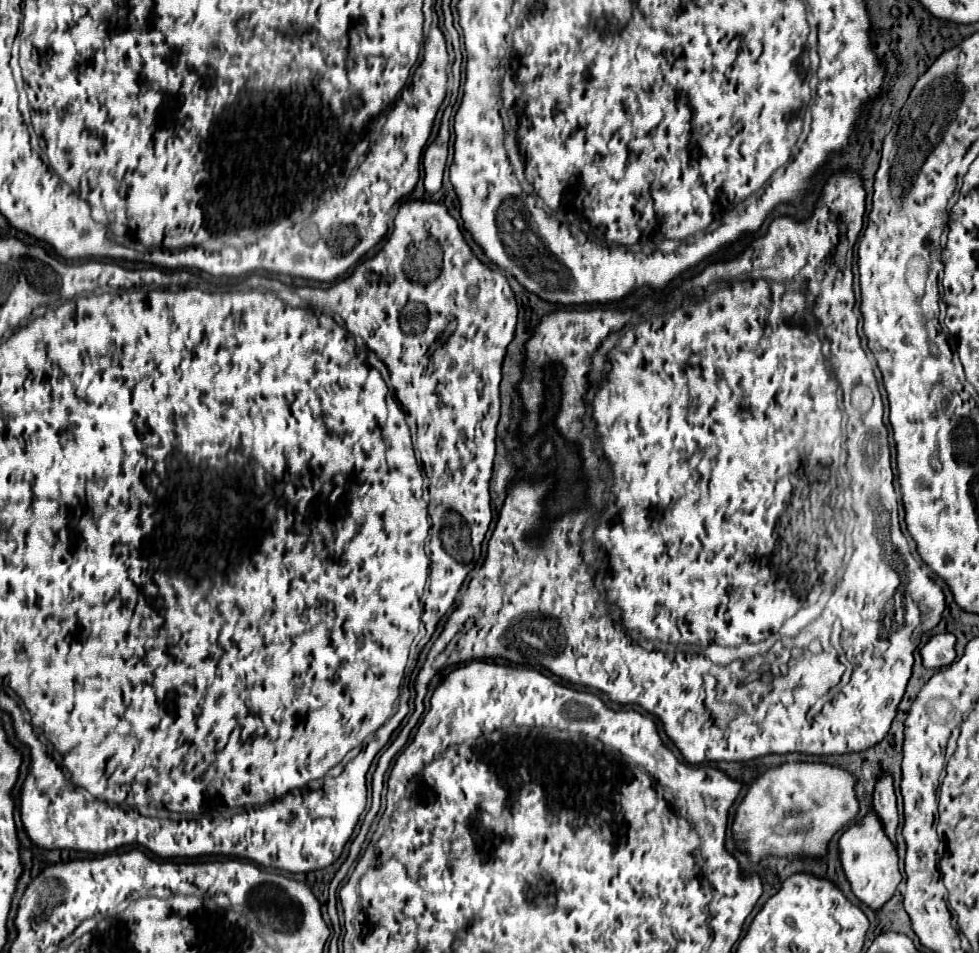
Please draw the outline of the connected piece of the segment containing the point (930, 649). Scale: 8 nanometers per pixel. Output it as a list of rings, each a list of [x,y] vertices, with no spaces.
[[[949,632],[931,636],[921,648],[921,658],[925,668],[949,666],[955,660],[955,636]]]

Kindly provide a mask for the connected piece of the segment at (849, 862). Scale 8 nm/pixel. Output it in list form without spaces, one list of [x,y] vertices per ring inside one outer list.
[[[875,810],[867,812],[859,822],[843,832],[839,838],[839,860],[853,894],[873,910],[879,910],[895,894],[897,884],[901,882],[897,846],[885,834],[883,822],[877,818]]]

